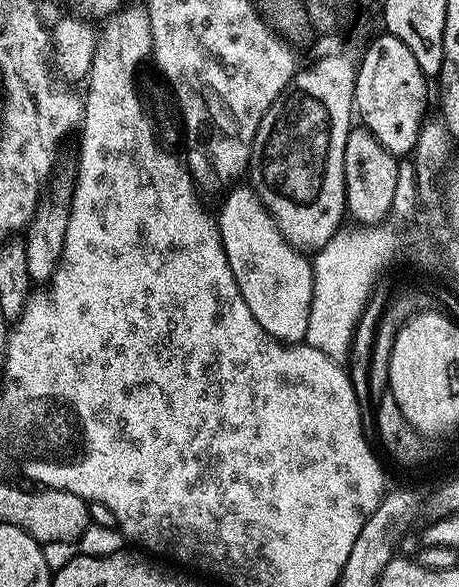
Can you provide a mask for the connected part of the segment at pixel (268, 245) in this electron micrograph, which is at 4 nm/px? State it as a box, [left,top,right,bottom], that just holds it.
[215,186,313,344]

